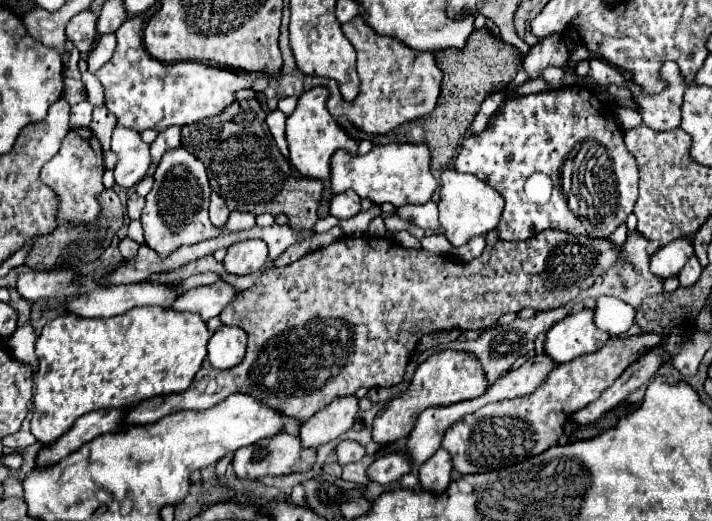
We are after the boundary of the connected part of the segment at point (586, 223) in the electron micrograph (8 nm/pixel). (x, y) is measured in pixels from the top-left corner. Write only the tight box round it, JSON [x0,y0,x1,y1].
[455,86,639,242]

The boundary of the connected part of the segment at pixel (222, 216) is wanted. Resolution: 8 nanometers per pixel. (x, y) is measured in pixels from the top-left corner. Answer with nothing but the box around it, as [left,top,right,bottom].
[209,192,229,228]

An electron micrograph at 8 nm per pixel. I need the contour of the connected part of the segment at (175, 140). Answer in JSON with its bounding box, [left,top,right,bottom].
[151,128,181,164]

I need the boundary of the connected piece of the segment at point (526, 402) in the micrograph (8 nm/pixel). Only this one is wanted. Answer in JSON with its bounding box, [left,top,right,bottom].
[443,334,661,474]

